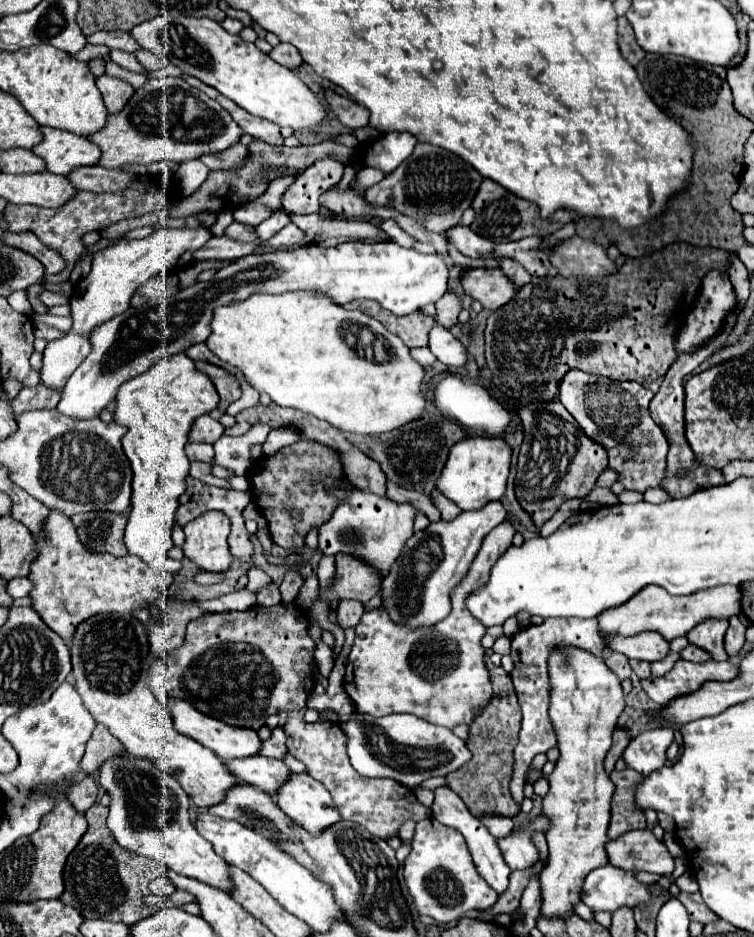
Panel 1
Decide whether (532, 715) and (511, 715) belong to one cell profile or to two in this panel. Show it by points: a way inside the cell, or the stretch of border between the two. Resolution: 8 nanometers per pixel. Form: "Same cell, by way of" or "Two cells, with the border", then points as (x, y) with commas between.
Two cells, with the border (510, 673), (518, 703), (522, 710), (521, 729), (518, 733), (518, 744), (515, 746), (513, 775), (510, 783), (510, 791), (513, 795)

